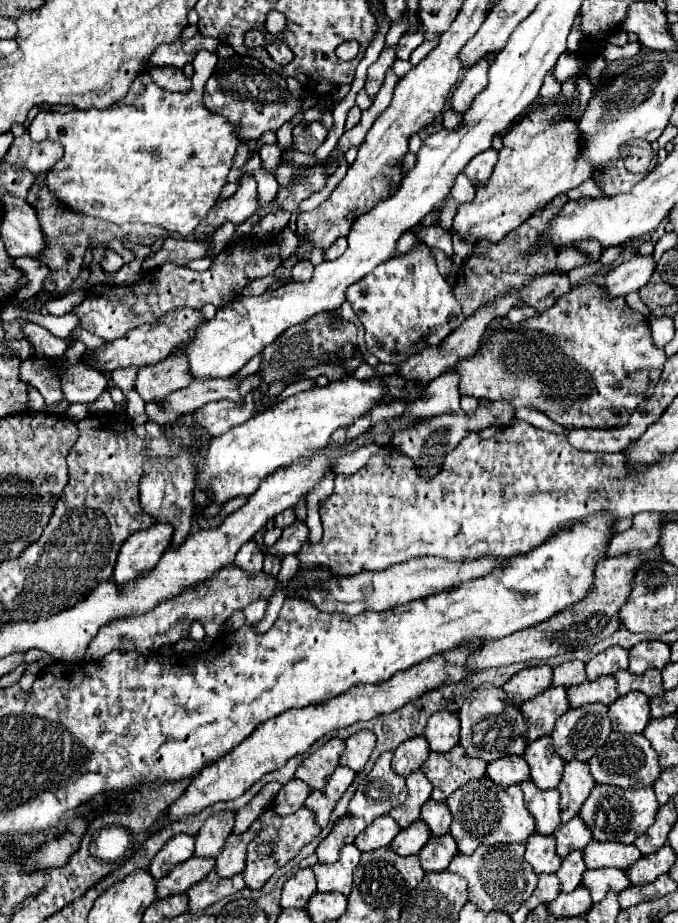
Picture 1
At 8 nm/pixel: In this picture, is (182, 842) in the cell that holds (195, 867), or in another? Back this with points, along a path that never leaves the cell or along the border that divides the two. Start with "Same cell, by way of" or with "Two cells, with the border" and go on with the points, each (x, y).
Two cells, with the border (156, 881), (160, 881), (165, 875), (171, 873), (177, 865), (195, 856)

